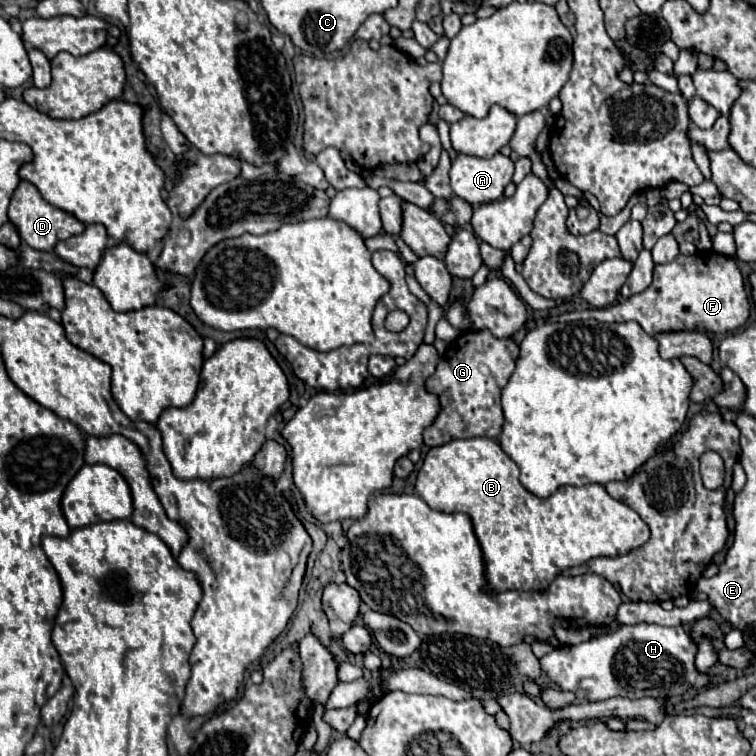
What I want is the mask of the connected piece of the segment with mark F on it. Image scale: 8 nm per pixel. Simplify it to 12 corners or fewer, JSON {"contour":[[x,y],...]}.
{"contour":[[735,256],[657,264],[645,292],[547,321],[637,322],[651,336],[743,326]]}

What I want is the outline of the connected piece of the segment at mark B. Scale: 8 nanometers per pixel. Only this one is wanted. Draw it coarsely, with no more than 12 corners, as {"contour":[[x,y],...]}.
{"contour":[[493,438],[427,452],[415,482],[465,512],[493,590],[543,590],[649,526],[605,486],[539,498]]}

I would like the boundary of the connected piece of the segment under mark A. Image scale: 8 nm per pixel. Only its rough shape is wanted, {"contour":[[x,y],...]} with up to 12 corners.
{"contour":[[459,154],[453,194],[473,206],[495,202],[515,162]]}

